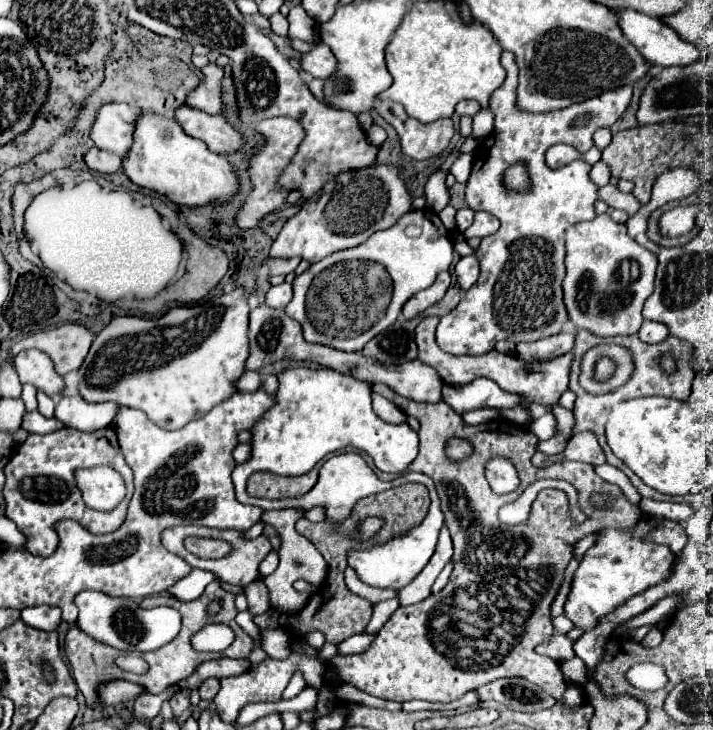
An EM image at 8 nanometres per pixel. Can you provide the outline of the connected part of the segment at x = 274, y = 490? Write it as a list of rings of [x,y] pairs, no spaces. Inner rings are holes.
[[[325,457],[319,461],[310,474],[296,476],[296,478],[282,478],[282,476],[270,474],[270,472],[258,472],[248,482],[248,493],[253,497],[270,500],[304,496],[316,484],[319,470],[327,459],[328,457]]]

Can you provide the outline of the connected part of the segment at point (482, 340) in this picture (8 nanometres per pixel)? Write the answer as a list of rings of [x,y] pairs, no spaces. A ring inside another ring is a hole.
[[[502,52],[502,66],[506,68],[506,80],[500,88],[494,90],[490,98],[490,110],[494,112],[494,130],[488,134],[478,148],[474,150],[474,166],[472,174],[468,178],[466,188],[466,202],[472,210],[484,210],[500,220],[500,228],[496,234],[482,238],[480,248],[476,250],[476,256],[480,260],[480,278],[478,282],[464,294],[464,298],[458,302],[458,306],[440,318],[440,324],[436,328],[436,342],[444,352],[450,354],[470,354],[480,356],[494,348],[498,340],[510,340],[514,344],[520,342],[536,342],[554,334],[560,334],[564,330],[564,324],[568,322],[568,312],[564,304],[564,290],[562,280],[566,276],[566,246],[564,246],[564,234],[568,224],[576,224],[582,220],[596,218],[594,204],[598,202],[598,186],[590,178],[592,166],[584,160],[574,160],[566,164],[564,168],[548,168],[544,154],[552,144],[570,144],[576,150],[590,150],[592,148],[592,132],[600,126],[612,126],[622,112],[628,108],[632,98],[632,86],[620,86],[610,92],[604,92],[596,98],[590,98],[582,104],[568,106],[562,110],[552,110],[544,114],[526,114],[516,108],[516,88],[518,88],[518,66],[514,62],[512,52]],[[576,118],[588,118],[584,126],[572,126]],[[514,164],[526,164],[528,166],[528,178],[530,188],[528,190],[510,190],[504,184],[504,174]]]

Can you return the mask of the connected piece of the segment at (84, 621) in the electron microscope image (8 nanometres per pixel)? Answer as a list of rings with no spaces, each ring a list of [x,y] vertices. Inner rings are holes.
[[[98,590],[80,592],[80,594],[76,596],[76,606],[78,606],[78,610],[80,610],[80,614],[78,614],[78,626],[80,626],[80,630],[84,630],[86,634],[92,634],[94,640],[104,642],[104,644],[108,644],[108,646],[114,646],[114,648],[118,648],[118,650],[150,652],[150,650],[156,650],[156,648],[168,644],[168,642],[180,632],[180,612],[174,610],[174,608],[168,608],[168,606],[144,610],[144,608],[140,608],[140,606],[138,606],[134,600],[130,600],[130,598],[110,596],[110,594],[98,592]]]

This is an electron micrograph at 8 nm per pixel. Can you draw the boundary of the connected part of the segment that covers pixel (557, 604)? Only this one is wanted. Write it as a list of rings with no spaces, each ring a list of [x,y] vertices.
[[[564,580],[562,586],[560,586],[560,590],[558,590],[558,594],[556,594],[556,598],[554,598],[554,602],[552,602],[552,614],[554,614],[554,616],[562,614],[562,604],[564,604],[564,600],[566,600],[568,590],[570,590],[570,582]]]

